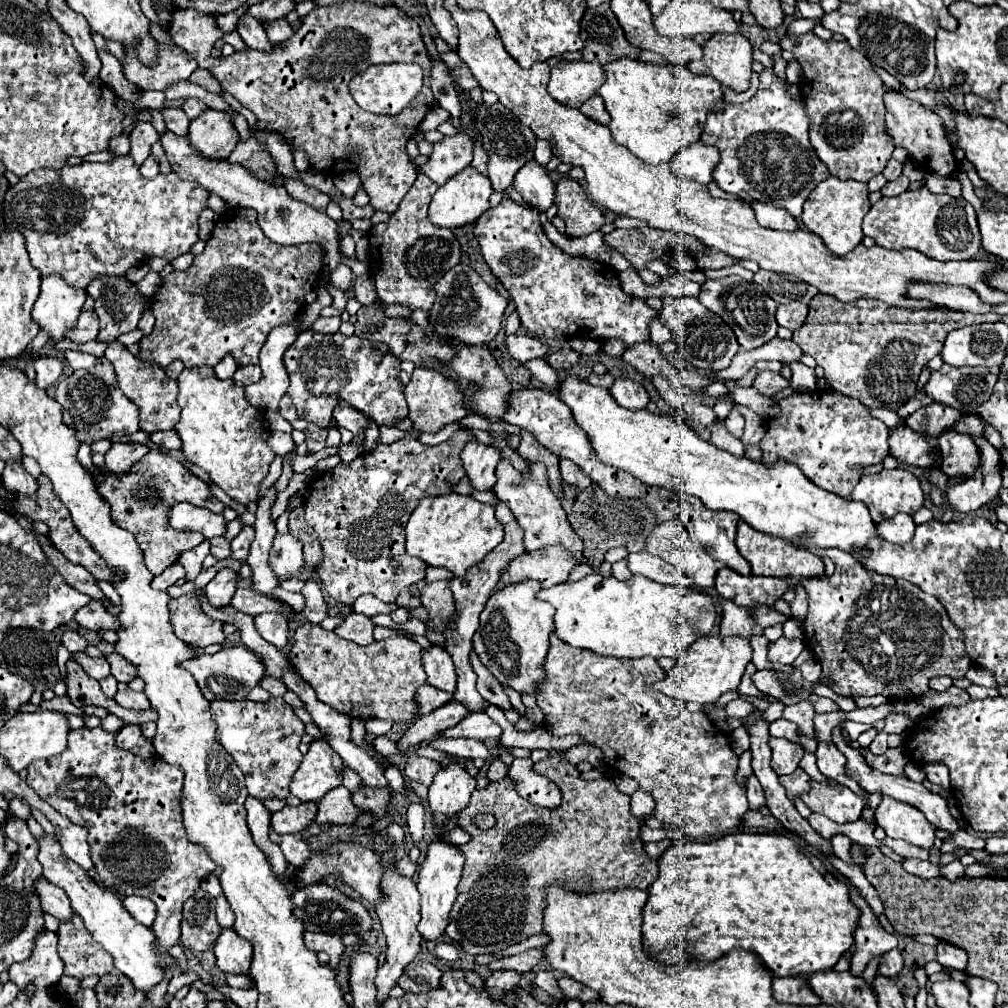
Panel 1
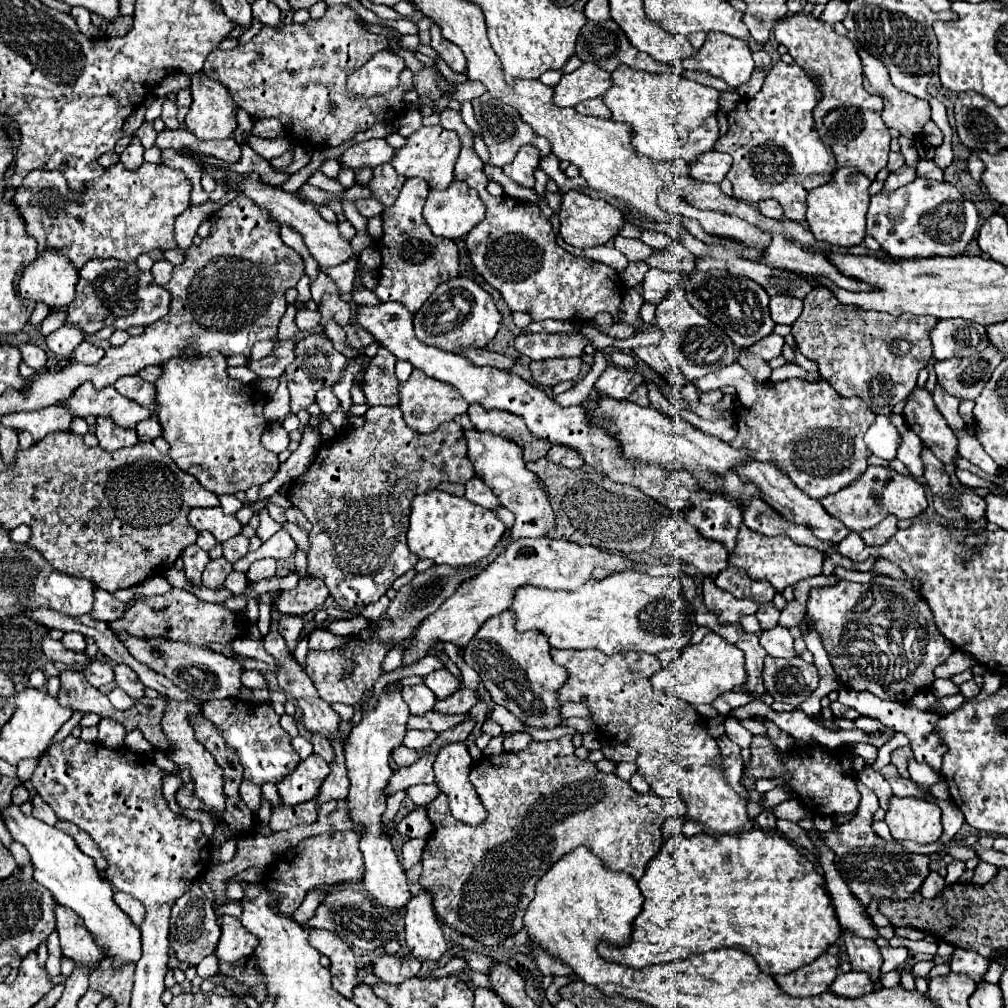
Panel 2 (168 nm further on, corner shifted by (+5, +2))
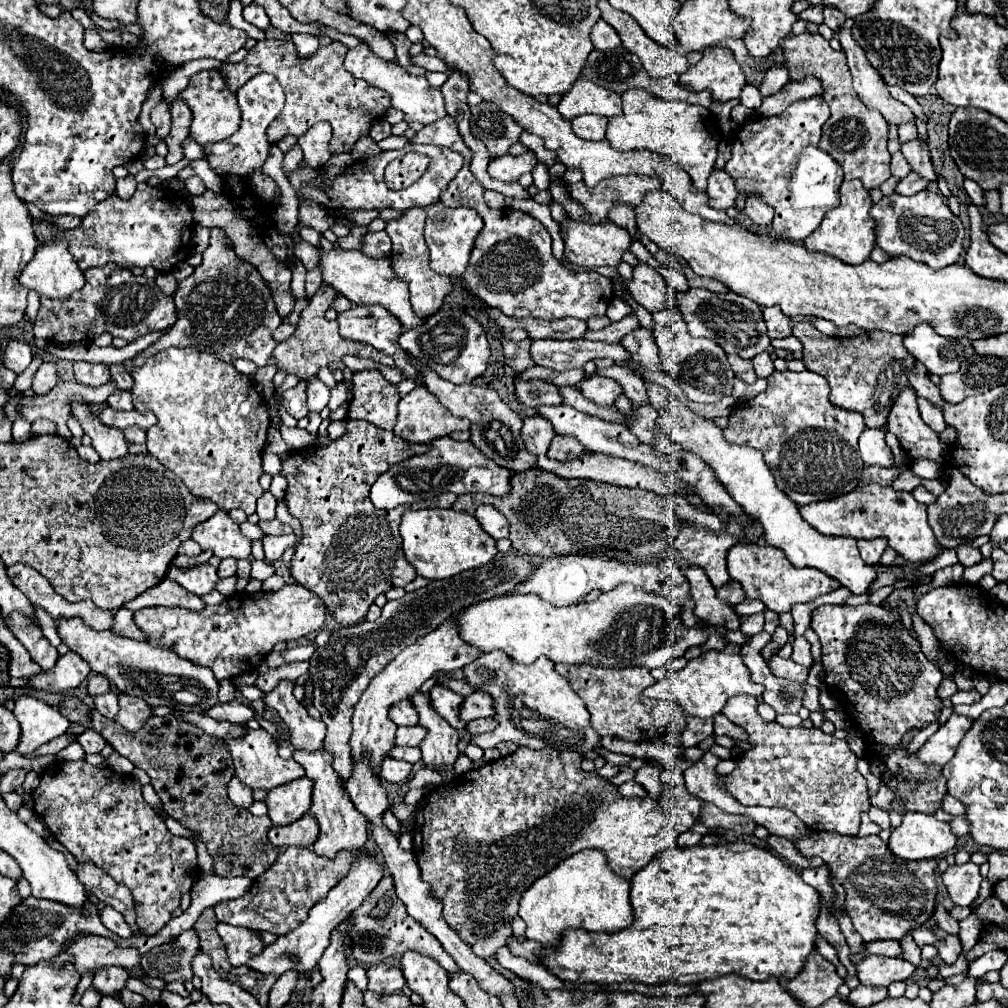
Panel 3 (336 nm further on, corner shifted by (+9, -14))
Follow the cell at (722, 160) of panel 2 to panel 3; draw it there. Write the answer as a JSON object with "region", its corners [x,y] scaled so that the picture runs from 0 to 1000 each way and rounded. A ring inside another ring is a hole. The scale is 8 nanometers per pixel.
{"region":[[[706,169],[704,177],[702,177],[702,204],[710,206],[710,208],[720,208],[728,202],[730,198],[730,187],[728,187],[728,179],[724,173],[720,173],[718,169]]]}

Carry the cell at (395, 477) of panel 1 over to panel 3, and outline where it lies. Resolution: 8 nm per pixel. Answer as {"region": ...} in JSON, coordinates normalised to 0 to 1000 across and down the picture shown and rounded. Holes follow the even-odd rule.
{"region":[[[347,417],[343,431],[333,435],[325,442],[308,442],[302,446],[294,446],[284,458],[280,458],[280,470],[286,476],[282,496],[286,508],[300,520],[302,530],[292,550],[288,569],[296,579],[313,587],[323,603],[329,607],[331,615],[339,621],[359,617],[375,589],[381,589],[391,581],[403,581],[413,573],[413,565],[401,554],[399,532],[395,526],[397,514],[405,506],[405,502],[375,506],[367,498],[365,488],[373,474],[381,470],[389,460],[395,460],[397,456],[409,452],[417,452],[421,448],[425,448],[425,440],[409,440],[395,435],[391,429],[379,427],[367,419]]]}

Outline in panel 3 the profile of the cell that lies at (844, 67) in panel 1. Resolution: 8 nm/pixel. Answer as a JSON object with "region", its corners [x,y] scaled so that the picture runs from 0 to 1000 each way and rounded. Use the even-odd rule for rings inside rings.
{"region":[[[798,32],[794,36],[782,36],[776,40],[776,52],[778,52],[778,65],[782,67],[784,79],[798,79],[802,75],[808,75],[815,81],[815,97],[823,105],[823,117],[815,125],[815,137],[813,147],[821,151],[837,169],[837,179],[851,177],[859,188],[871,187],[877,179],[881,179],[883,173],[883,153],[879,149],[881,141],[881,123],[873,111],[867,111],[859,107],[851,93],[845,87],[845,75],[839,65],[837,52],[825,50],[819,38],[815,38],[812,32]]]}

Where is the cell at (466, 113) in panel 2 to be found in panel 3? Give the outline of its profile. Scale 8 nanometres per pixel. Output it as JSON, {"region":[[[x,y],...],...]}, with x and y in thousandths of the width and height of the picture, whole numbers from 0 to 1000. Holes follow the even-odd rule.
{"region":[[[522,151],[518,155],[498,155],[484,163],[484,173],[498,181],[514,181],[514,177],[522,171],[528,171],[532,165],[532,153]]]}

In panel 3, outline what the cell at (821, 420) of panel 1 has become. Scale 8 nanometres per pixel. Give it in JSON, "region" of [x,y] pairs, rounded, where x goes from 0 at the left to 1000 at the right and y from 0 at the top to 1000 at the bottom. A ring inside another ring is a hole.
{"region":[[[766,369],[758,389],[726,407],[718,431],[724,440],[754,446],[770,474],[770,482],[794,502],[845,488],[853,480],[857,464],[849,444],[859,425],[857,417],[853,409],[823,401],[821,389],[821,377],[810,369]]]}

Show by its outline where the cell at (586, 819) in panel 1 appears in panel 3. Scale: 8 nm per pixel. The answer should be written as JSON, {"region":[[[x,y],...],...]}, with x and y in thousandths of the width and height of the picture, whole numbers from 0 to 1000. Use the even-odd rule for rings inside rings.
{"region":[[[514,742],[510,748],[496,752],[492,756],[480,758],[476,762],[470,762],[462,768],[450,770],[450,774],[433,780],[431,784],[427,784],[415,798],[415,806],[413,806],[413,821],[411,821],[411,849],[413,855],[417,859],[419,865],[419,873],[423,877],[427,877],[427,887],[431,891],[435,891],[440,897],[440,913],[442,917],[462,935],[468,938],[468,942],[472,944],[472,948],[476,950],[486,950],[490,948],[498,938],[502,938],[504,931],[508,929],[508,919],[506,915],[514,909],[514,897],[516,897],[516,889],[526,881],[526,877],[530,877],[536,869],[544,867],[552,857],[556,857],[560,851],[577,845],[577,843],[597,843],[601,849],[601,855],[605,859],[607,865],[611,865],[613,869],[627,873],[627,869],[637,863],[653,845],[659,845],[663,841],[667,841],[673,833],[673,829],[677,825],[683,825],[688,819],[688,812],[687,808],[683,808],[677,802],[667,802],[667,804],[659,804],[649,792],[641,790],[641,792],[619,792],[615,790],[613,782],[609,778],[605,778],[603,774],[595,772],[591,766],[579,766],[575,762],[577,750],[569,744],[552,744],[552,742],[540,742],[540,744],[526,744],[526,742]]]}

